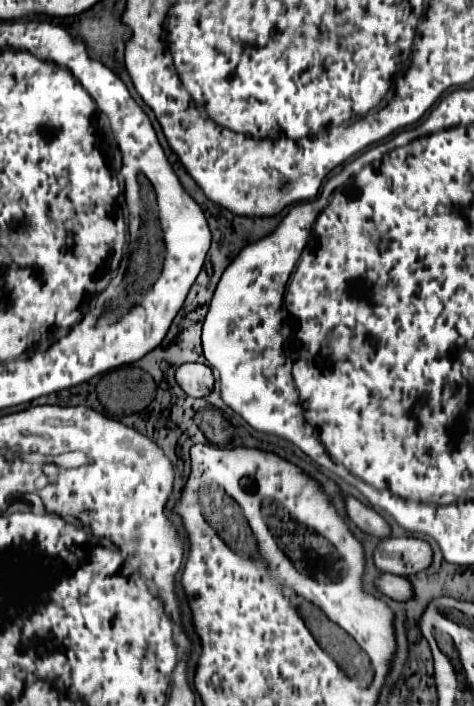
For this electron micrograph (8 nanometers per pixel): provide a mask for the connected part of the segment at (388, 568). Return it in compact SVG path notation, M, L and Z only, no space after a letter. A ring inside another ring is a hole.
M385 537L373 551L373 563L383 573L413 575L429 567L431 547L415 537Z

